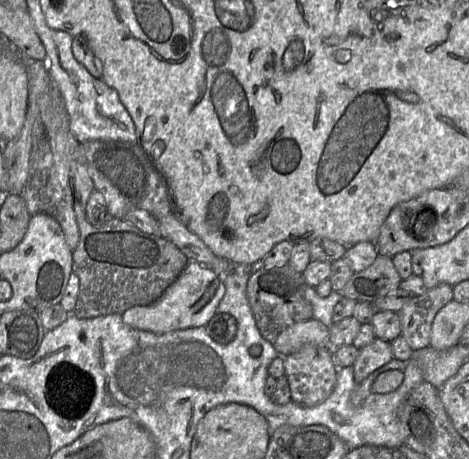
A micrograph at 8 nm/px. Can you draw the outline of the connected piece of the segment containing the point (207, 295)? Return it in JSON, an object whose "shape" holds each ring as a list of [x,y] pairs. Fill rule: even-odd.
{"shape":[[[189,260],[178,278],[165,290],[162,296],[145,306],[134,306],[121,314],[123,322],[135,329],[162,334],[173,330],[206,326],[214,316],[225,293],[223,276]]]}

